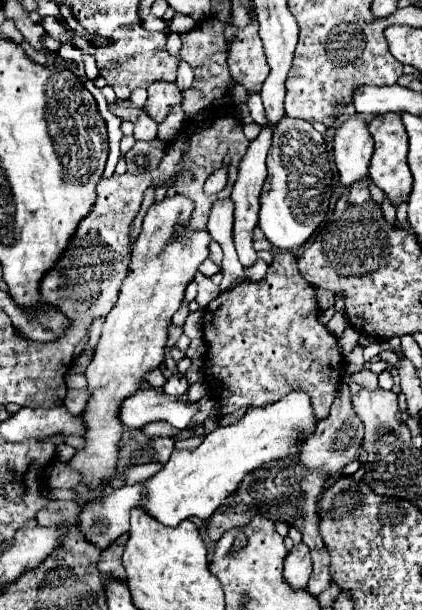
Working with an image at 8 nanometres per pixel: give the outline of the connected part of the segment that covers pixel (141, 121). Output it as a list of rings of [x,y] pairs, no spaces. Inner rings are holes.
[[[110,106],[110,112],[120,120],[130,120],[134,124],[134,138],[136,140],[154,140],[158,124],[148,118],[144,108],[130,108],[130,106]]]

